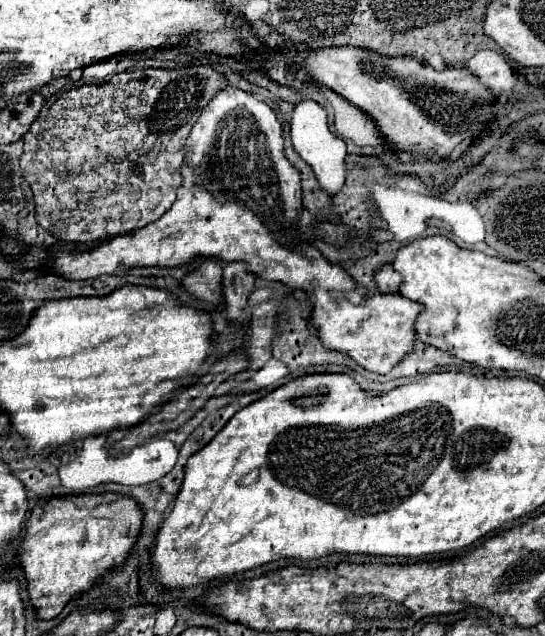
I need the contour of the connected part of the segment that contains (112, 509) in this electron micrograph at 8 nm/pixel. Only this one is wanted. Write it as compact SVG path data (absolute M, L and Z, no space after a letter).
M80 494L80 496L54 496L40 498L26 522L26 536L16 550L16 562L26 572L28 598L40 620L56 618L64 606L78 594L88 592L110 570L122 568L126 558L136 546L142 528L142 508L138 502L124 494Z

